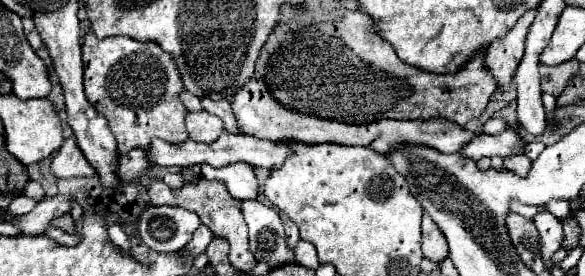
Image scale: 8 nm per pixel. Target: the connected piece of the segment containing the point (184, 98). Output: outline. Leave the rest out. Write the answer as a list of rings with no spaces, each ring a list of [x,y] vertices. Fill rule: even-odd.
[[[185,88],[179,92],[179,98],[181,98],[181,102],[185,104],[185,108],[187,110],[203,110],[201,108],[201,100],[195,96],[195,94],[191,94],[191,92],[185,92]]]

